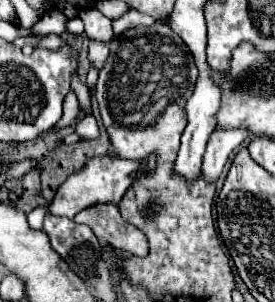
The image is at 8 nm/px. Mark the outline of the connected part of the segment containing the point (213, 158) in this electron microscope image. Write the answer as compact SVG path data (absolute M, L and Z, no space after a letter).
M233 128L233 130L213 130L213 134L209 136L205 154L203 154L203 174L205 180L217 180L221 176L221 170L229 158L229 154L239 148L245 138L247 138L247 130L245 128Z

